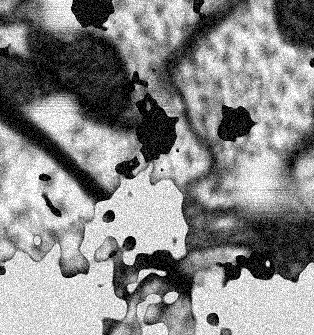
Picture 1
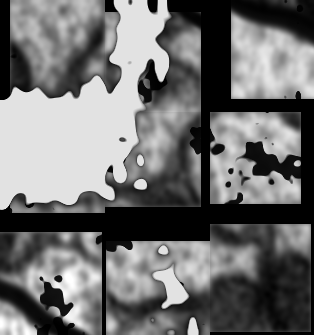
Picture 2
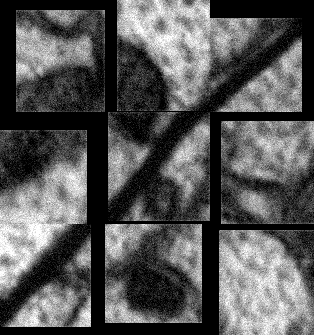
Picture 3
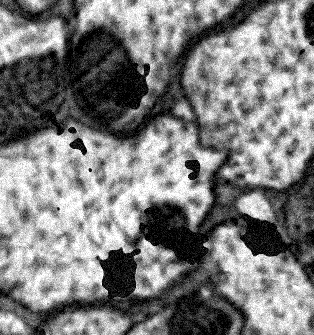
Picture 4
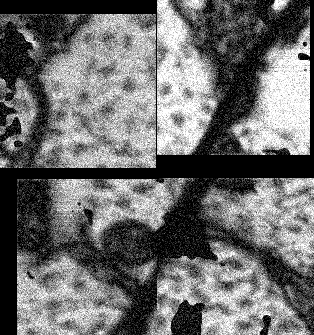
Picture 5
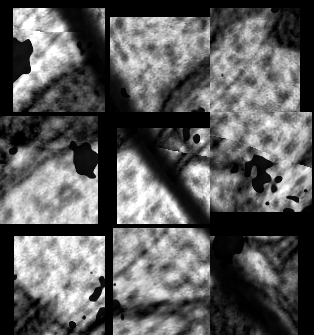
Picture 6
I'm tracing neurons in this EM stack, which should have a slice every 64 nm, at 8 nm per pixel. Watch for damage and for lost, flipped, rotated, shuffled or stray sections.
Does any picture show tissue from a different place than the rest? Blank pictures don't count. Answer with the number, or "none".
none

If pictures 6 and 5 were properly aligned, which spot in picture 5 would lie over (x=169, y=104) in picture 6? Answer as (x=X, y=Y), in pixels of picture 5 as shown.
(x=244, y=250)

